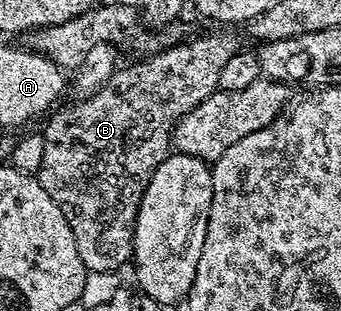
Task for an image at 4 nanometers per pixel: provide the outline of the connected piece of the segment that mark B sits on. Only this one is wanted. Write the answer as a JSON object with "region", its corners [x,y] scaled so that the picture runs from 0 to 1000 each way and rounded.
{"region":[[[639,103],[651,106],[560,116],[537,141],[419,180],[372,222],[337,219],[290,286],[229,318],[240,325],[161,347],[144,367],[147,392],[120,418],[129,511],[106,566],[129,614],[188,678],[188,704],[199,704],[199,730],[223,756],[223,807],[235,807],[235,833],[267,881],[323,878],[390,830],[393,720],[416,630],[405,621],[405,582],[381,582],[381,563],[428,556],[428,537],[452,531],[452,505],[487,505],[475,486],[504,486],[501,441],[531,376],[642,289],[645,228],[680,177],[701,170],[704,145],[686,109],[695,103]]]}

